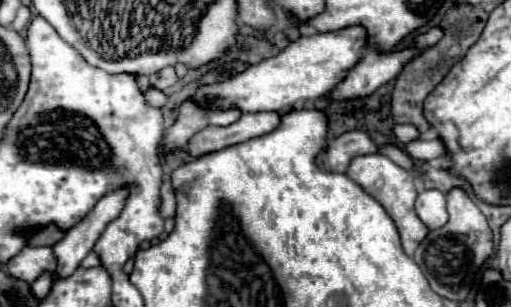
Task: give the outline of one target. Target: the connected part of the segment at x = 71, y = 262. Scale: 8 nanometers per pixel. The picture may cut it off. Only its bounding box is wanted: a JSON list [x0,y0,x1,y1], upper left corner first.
[53,187,129,275]

